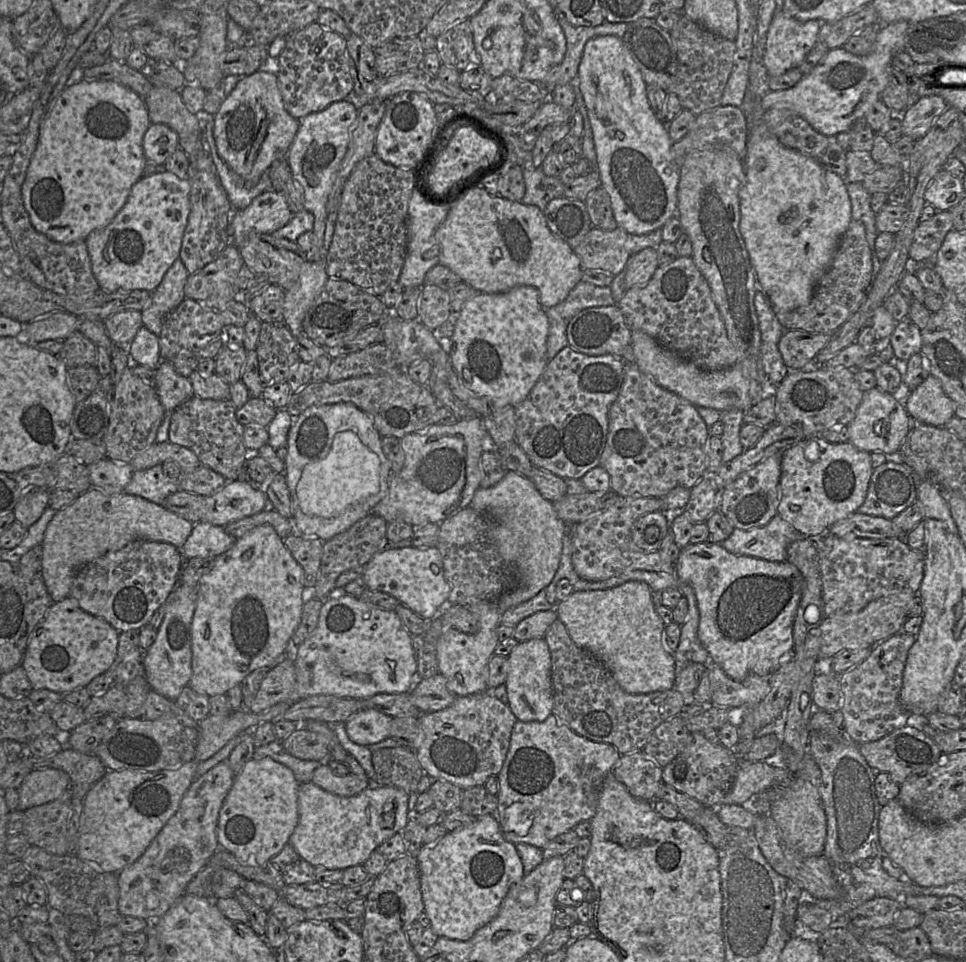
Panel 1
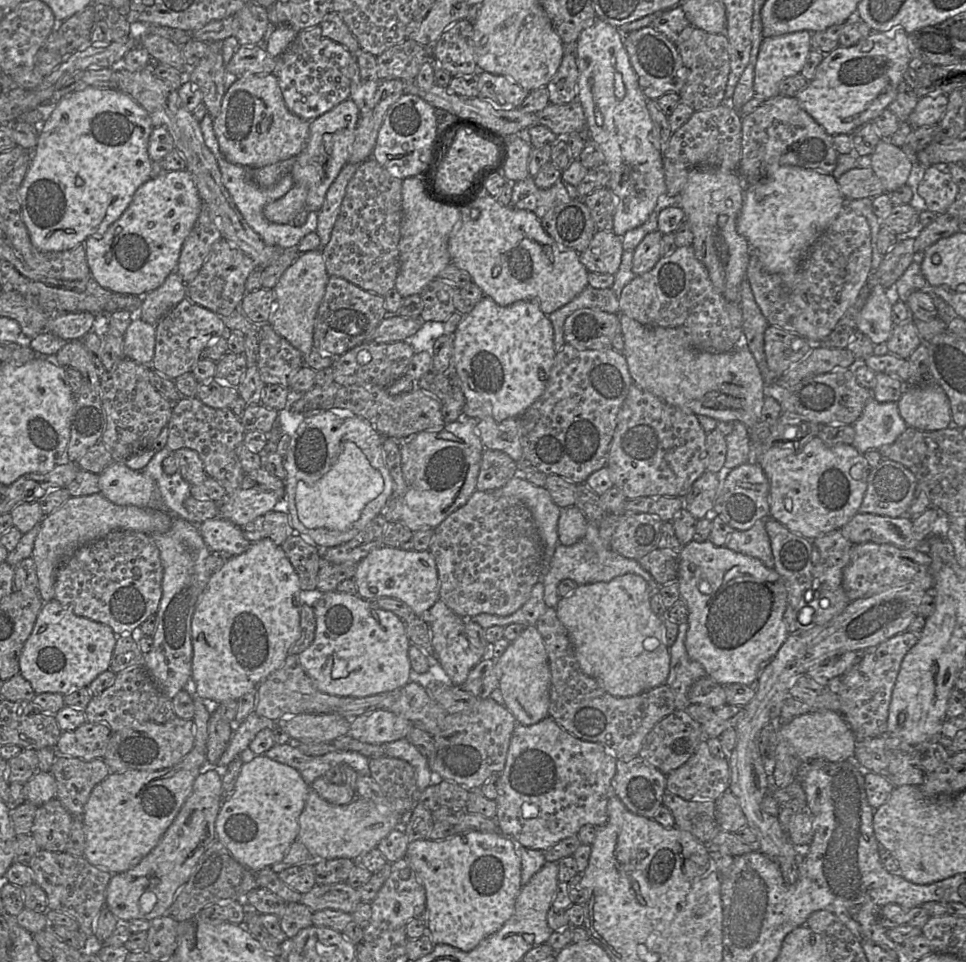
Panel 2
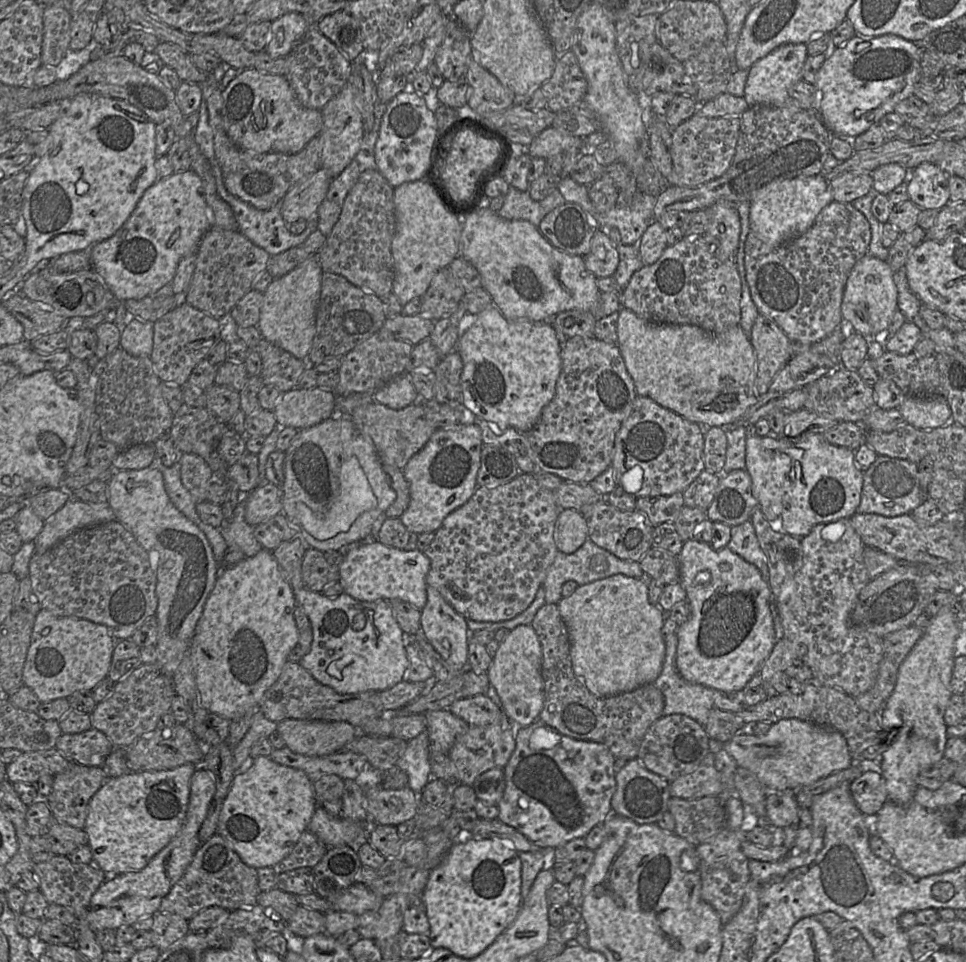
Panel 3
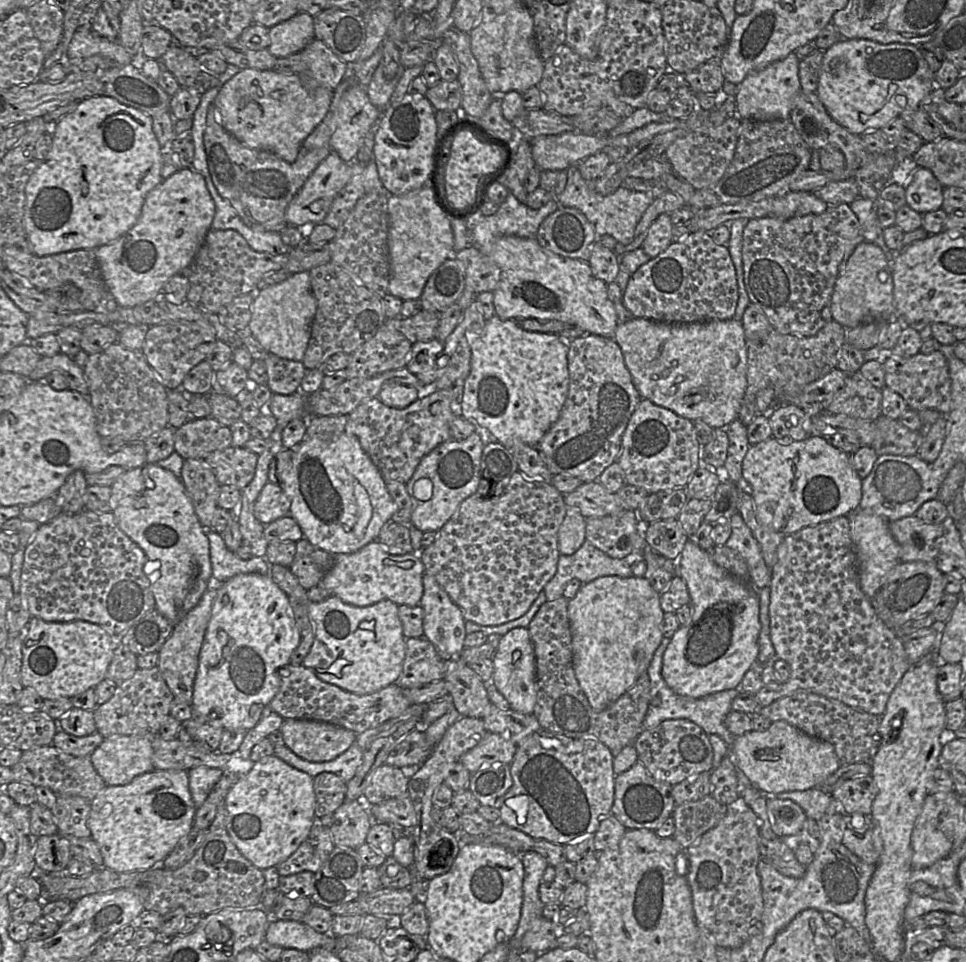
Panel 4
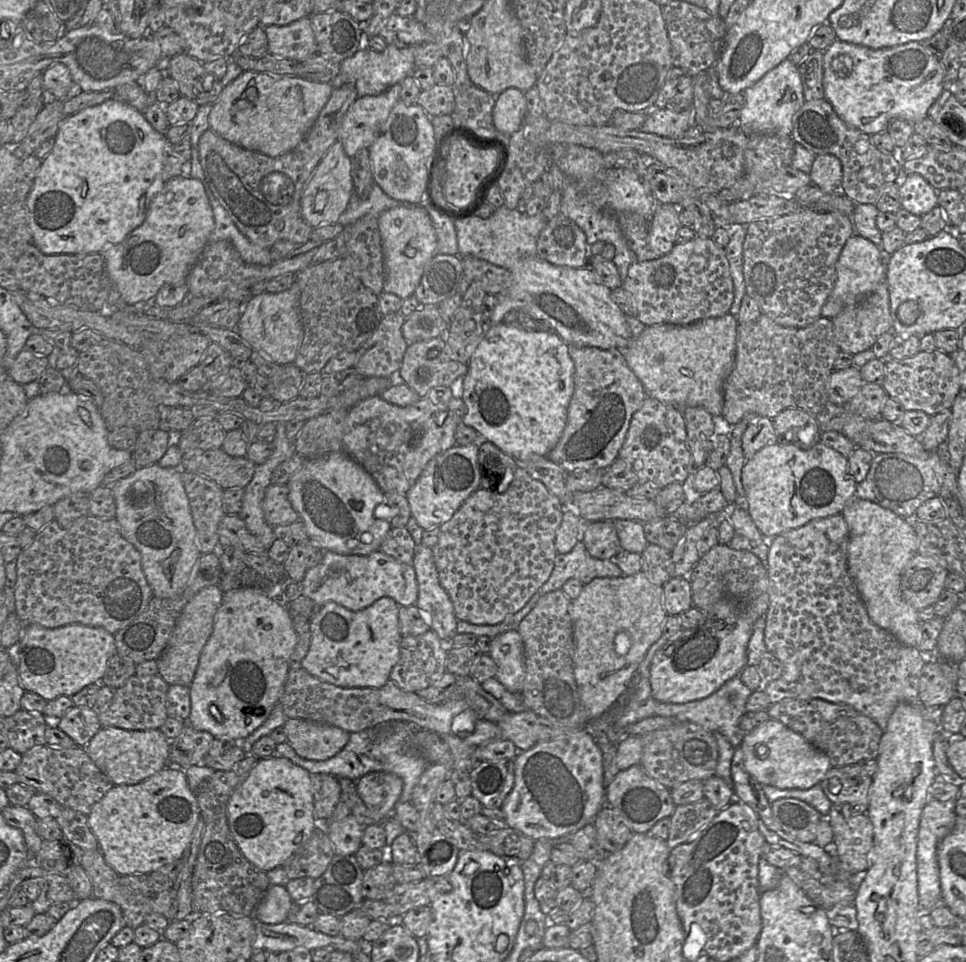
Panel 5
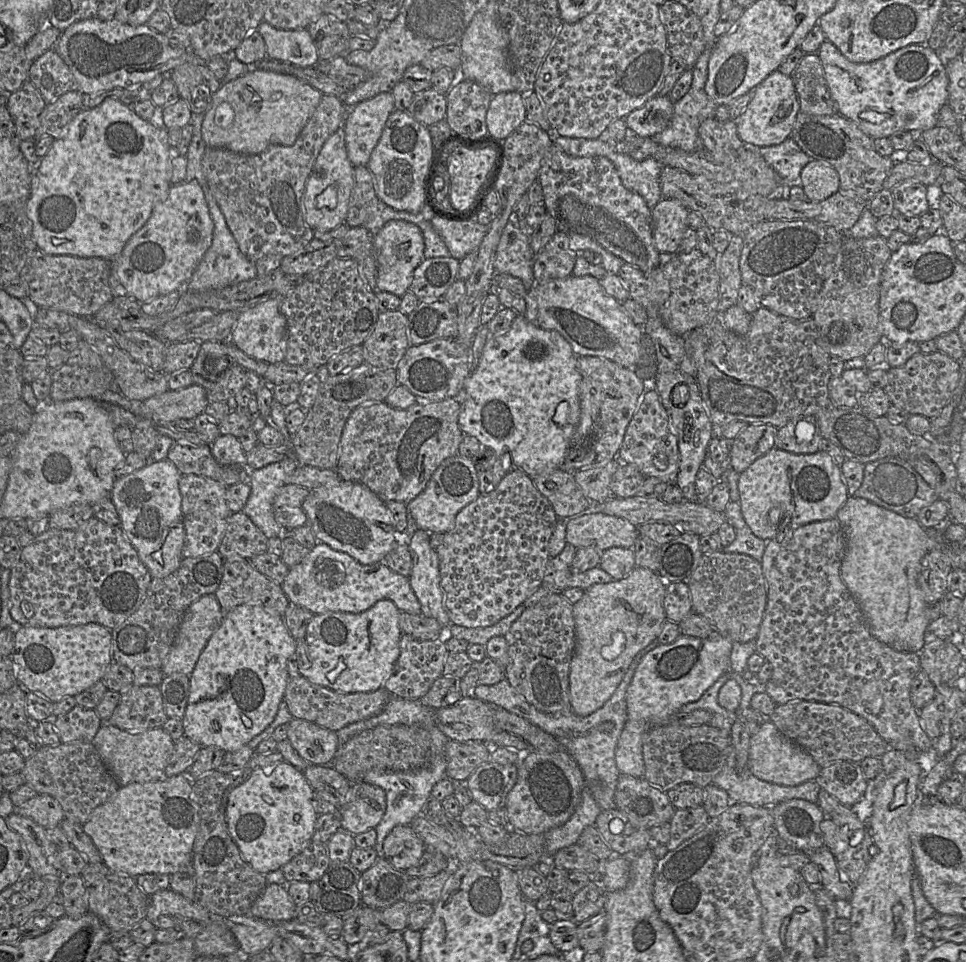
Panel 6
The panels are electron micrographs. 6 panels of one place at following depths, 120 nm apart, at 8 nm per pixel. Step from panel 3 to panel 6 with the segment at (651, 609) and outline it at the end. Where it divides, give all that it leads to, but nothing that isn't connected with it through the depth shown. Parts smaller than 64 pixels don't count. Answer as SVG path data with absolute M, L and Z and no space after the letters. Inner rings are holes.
M635 567L631 573L621 579L614 580L609 583L594 584L585 590L583 597L573 604L573 616L575 621L576 645L570 664L569 672L569 695L572 712L578 716L587 716L601 708L612 696L620 682L622 681L626 671L631 665L636 655L651 642L656 641L662 630L662 625L666 621L666 614L663 607L663 600L666 595L667 583L654 571L647 568Z

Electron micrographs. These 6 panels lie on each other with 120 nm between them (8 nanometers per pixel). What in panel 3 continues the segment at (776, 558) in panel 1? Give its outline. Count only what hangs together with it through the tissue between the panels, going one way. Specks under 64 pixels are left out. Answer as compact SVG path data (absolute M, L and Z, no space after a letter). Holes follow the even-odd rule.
M750 520L731 527L731 539L726 547L746 562L756 566L763 580L769 583L767 558L760 547L755 529Z

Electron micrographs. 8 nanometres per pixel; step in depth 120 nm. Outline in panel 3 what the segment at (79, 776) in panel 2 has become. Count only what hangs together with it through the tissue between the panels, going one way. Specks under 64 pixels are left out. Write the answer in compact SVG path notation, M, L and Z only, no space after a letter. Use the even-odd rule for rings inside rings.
M78 763L55 775L52 791L46 798L53 817L74 828L84 829L88 804L106 779L102 767Z

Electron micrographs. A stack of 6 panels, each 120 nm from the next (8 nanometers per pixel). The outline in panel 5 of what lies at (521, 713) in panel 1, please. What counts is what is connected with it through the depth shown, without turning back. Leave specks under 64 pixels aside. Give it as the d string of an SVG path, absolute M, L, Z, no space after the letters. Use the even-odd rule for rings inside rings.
M512 630L494 637L490 642L489 655L497 665L496 679L508 691L519 694L525 678L521 635Z

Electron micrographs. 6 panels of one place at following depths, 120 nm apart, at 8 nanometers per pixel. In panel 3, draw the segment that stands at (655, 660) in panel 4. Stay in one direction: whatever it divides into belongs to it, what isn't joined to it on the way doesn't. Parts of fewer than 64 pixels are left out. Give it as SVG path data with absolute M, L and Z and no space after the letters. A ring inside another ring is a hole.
M675 634L665 639L666 654L662 671L653 683L664 697L663 716L686 715L704 727L709 712L715 707L714 699L719 690L686 681L676 667L678 639Z

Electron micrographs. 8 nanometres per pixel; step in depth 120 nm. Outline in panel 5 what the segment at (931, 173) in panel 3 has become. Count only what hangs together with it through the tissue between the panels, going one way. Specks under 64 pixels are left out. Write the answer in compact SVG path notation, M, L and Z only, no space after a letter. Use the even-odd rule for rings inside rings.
M909 174L898 188L901 208L921 217L937 206L938 191L921 175Z

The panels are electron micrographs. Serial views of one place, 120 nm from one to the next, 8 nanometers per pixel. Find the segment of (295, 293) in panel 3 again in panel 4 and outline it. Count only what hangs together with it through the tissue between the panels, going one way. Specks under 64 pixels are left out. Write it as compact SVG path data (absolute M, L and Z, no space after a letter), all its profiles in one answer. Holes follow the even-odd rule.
M309 271L291 274L286 280L254 293L253 297L248 332L269 353L292 361L302 361L317 310Z

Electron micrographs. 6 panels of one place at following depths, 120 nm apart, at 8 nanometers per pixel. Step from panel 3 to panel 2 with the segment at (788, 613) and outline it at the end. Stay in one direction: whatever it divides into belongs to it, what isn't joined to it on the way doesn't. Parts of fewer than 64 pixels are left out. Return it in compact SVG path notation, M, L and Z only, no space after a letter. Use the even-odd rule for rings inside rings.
M833 530L814 540L813 546L819 552L819 561L812 567L812 588L815 591L814 599L805 606L812 607L815 612L814 626L820 626L841 614L850 604L850 600L842 586L843 570L850 561L850 552L853 544L846 539L840 530Z

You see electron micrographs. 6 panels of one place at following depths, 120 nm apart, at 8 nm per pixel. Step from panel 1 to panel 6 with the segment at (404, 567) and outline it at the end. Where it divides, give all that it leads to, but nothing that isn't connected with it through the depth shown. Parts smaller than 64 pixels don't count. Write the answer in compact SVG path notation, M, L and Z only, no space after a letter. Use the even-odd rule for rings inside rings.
M316 543L308 555L291 567L282 589L288 600L314 615L326 612L361 613L382 599L391 600L401 612L421 614L421 605L409 577L392 571L384 562L363 565L325 543Z

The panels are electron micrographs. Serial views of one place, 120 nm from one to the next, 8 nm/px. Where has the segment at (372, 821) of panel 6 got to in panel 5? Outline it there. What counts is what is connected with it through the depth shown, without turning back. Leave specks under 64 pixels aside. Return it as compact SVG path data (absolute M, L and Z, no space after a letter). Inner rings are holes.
M372 772L356 781L356 790L378 822L393 814L403 790L403 780L393 773Z

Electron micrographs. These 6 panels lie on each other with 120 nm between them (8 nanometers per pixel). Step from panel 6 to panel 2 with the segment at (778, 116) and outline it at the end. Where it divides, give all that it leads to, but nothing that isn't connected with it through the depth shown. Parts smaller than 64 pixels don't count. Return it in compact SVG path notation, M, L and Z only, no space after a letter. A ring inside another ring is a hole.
M803 30L763 38L754 68L753 89L755 95L762 96L764 99L775 97L779 95L779 87L784 79L801 72L811 50L811 36L810 31Z

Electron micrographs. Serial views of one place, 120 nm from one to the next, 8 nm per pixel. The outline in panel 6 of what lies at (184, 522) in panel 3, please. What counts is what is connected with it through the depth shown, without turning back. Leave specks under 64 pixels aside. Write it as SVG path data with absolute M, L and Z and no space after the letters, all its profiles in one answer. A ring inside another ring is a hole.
M171 460L150 461L143 468L116 478L111 490L120 527L153 578L170 575L178 569L183 559L185 530L179 488L181 477L182 473Z

